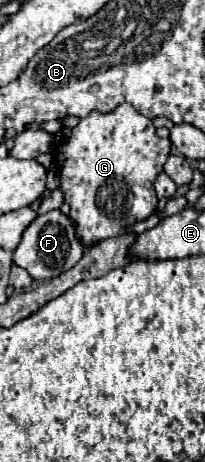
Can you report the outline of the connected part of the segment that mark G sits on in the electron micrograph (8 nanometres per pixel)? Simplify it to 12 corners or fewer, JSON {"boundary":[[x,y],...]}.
{"boundary":[[122,103],[58,145],[84,247],[156,211],[170,139]]}

